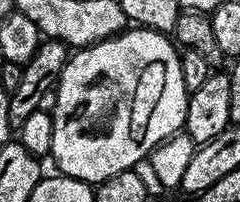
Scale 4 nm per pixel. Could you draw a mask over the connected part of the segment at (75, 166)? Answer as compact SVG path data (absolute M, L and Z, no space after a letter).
M130 27L117 33L114 37L105 37L95 45L85 45L83 49L71 52L66 59L66 65L58 76L55 88L55 107L52 110L54 126L52 127L52 147L49 156L54 157L58 164L57 172L63 177L75 177L81 181L99 183L106 181L110 176L118 175L131 170L133 165L149 158L154 149L179 132L186 124L186 98L188 94L184 87L184 75L180 67L180 53L175 42L165 33L158 33L154 29Z

